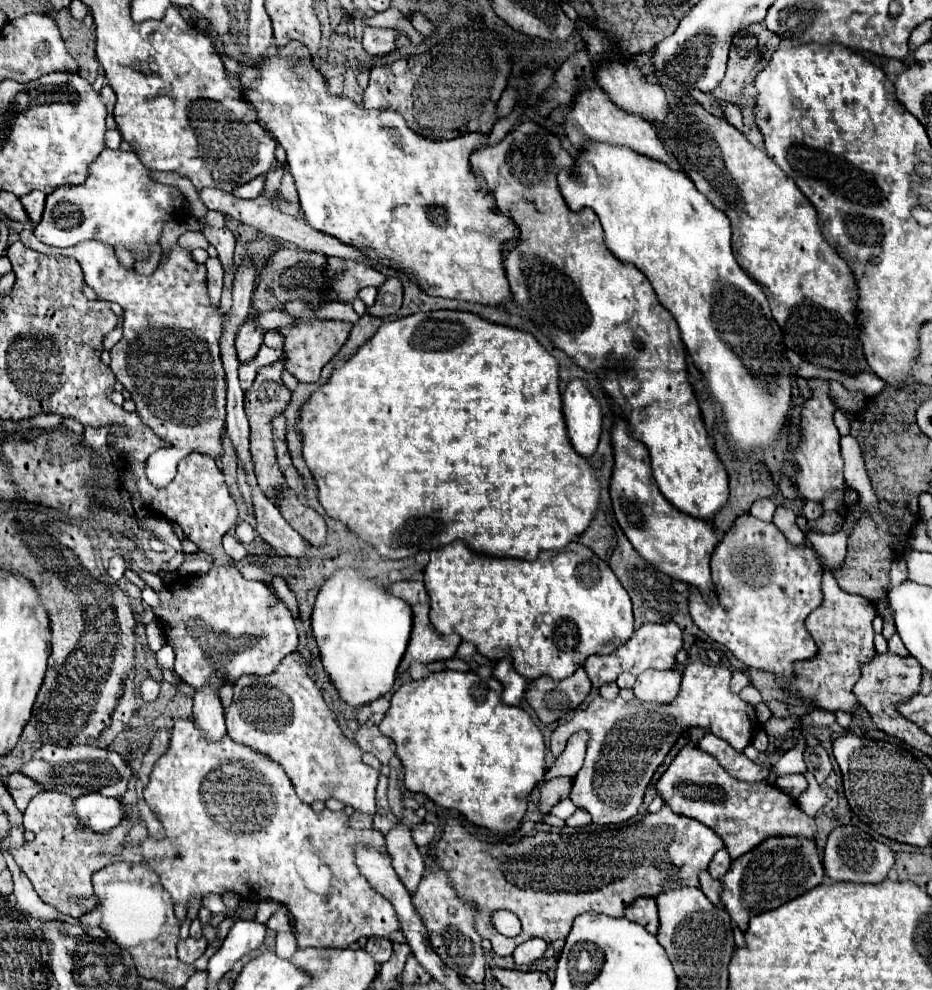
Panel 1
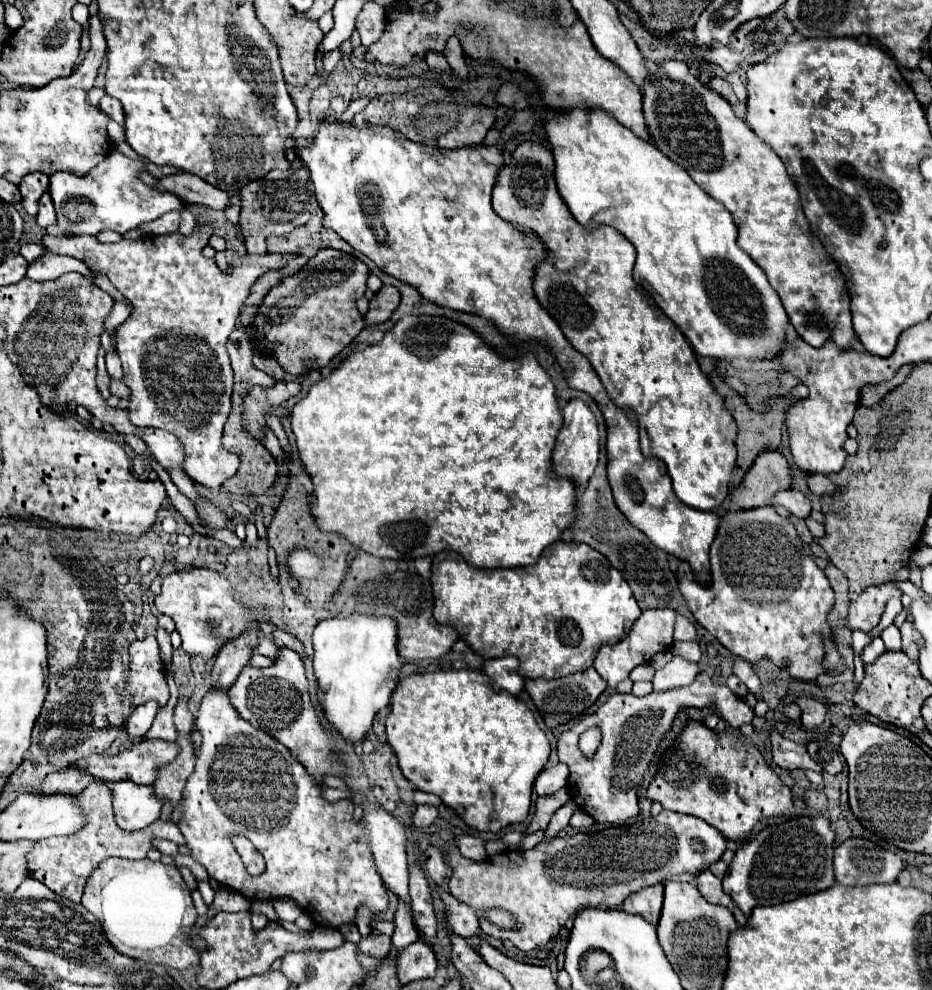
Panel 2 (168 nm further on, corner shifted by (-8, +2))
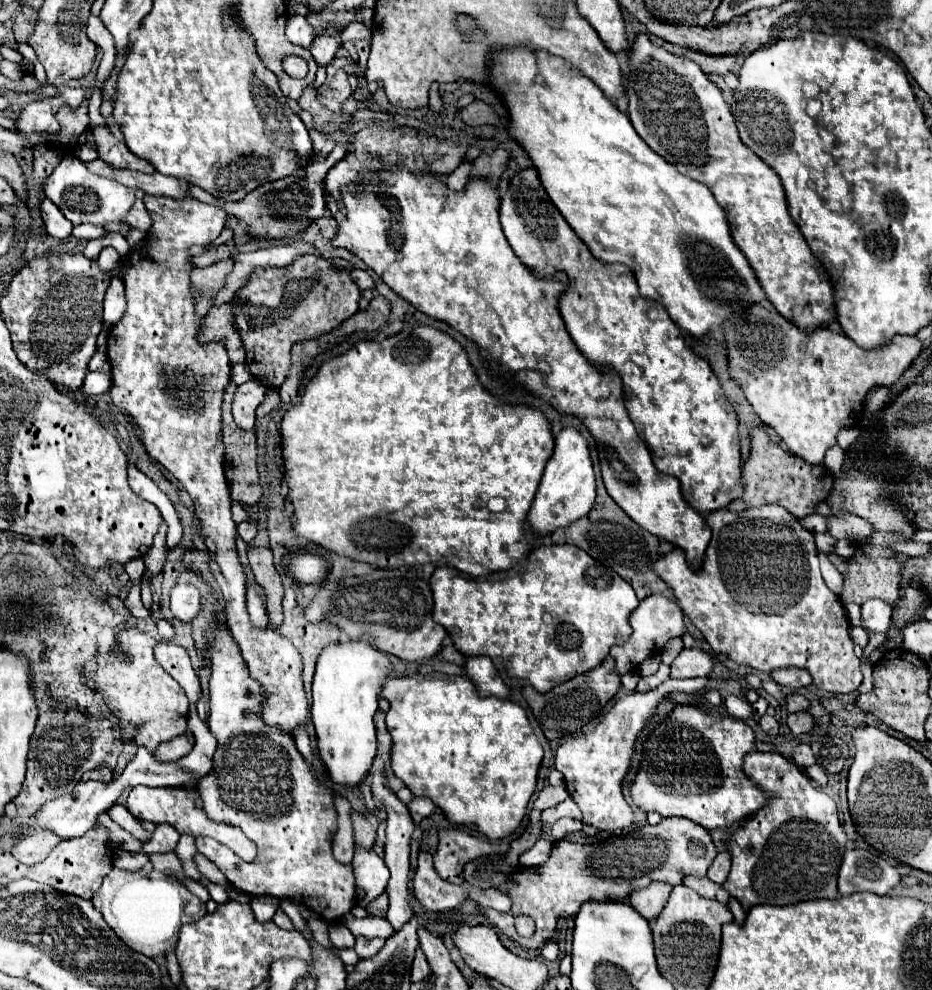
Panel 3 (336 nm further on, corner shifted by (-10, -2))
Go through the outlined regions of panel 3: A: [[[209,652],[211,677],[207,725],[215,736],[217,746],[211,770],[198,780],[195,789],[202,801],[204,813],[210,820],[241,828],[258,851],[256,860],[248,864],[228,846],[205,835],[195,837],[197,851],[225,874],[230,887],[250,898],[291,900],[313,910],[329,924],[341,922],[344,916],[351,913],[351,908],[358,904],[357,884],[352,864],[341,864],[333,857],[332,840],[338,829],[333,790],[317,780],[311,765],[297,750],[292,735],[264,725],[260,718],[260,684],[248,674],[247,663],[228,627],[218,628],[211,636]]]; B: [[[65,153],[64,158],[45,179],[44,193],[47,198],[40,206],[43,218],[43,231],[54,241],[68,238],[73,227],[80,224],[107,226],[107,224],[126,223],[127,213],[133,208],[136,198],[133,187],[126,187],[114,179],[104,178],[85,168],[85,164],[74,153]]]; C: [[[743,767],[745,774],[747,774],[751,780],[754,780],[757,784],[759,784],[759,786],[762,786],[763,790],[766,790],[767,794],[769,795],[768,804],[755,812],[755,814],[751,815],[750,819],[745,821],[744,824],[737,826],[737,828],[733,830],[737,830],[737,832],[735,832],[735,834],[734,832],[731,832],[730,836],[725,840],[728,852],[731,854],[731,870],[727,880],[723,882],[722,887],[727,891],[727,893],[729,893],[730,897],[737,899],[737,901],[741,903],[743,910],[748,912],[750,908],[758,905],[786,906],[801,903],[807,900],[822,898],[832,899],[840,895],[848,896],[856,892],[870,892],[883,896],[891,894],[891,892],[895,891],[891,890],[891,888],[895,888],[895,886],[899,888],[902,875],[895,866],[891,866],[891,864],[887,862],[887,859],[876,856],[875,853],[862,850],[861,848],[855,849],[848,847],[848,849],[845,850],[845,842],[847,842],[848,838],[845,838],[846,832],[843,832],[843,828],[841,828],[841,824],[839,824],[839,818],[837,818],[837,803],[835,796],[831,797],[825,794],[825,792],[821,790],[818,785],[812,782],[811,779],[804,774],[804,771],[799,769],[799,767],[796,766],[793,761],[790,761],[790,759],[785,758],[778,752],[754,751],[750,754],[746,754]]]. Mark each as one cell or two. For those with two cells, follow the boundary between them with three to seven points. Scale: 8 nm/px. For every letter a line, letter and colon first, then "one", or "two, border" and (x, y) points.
A: one
B: two, border (47, 198), (61, 212), (74, 225)
C: two, border (846, 850), (843, 853), (837, 870), (837, 891), (840, 894)

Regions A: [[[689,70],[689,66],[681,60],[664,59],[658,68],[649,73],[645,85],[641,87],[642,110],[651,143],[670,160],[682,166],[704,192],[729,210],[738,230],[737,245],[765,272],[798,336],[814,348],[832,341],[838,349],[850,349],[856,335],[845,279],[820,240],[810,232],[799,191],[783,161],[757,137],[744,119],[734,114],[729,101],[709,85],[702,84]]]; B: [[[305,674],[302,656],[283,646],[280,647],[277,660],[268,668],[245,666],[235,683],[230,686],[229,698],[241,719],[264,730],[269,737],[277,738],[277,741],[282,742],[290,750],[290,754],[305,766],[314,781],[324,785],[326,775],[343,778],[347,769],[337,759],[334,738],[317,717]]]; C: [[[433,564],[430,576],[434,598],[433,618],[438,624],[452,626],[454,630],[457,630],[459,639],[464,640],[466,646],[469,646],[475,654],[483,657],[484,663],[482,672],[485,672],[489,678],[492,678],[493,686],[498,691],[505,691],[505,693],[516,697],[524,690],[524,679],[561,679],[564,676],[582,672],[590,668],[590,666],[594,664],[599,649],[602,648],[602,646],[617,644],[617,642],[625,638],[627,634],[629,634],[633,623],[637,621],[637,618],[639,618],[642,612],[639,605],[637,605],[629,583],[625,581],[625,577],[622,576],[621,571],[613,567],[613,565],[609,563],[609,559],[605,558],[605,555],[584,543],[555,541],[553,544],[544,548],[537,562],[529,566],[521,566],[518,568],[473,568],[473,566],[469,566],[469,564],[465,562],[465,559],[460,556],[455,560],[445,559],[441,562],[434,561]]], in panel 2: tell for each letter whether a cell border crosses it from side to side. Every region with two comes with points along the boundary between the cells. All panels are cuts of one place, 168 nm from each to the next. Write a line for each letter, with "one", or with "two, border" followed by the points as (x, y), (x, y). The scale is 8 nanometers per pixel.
A: one
B: one
C: two, border (484, 659), (502, 655), (513, 656), (518, 663), (518, 673), (523, 679)

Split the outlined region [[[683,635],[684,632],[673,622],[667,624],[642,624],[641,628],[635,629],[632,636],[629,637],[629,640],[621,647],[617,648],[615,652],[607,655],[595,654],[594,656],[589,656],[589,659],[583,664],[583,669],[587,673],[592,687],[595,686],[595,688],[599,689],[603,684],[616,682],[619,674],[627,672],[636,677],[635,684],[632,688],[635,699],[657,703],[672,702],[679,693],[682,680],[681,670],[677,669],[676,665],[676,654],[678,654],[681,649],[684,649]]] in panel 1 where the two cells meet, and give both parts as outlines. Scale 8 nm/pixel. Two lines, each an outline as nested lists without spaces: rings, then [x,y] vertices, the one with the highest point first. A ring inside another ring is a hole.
[[[673,622],[667,624],[653,624],[646,623],[642,624],[641,628],[635,629],[629,640],[625,642],[621,647],[617,648],[615,652],[611,654],[595,654],[594,656],[589,656],[586,662],[583,664],[583,669],[587,673],[589,681],[591,681],[592,687],[600,688],[603,684],[608,684],[610,682],[616,682],[619,674],[623,672],[631,673],[633,676],[639,676],[645,670],[672,670],[677,669],[676,665],[676,654],[684,649],[684,632],[680,630],[677,624]]]
[[[679,669],[645,670],[636,676],[632,688],[635,699],[645,702],[672,702],[679,693],[682,673]]]

